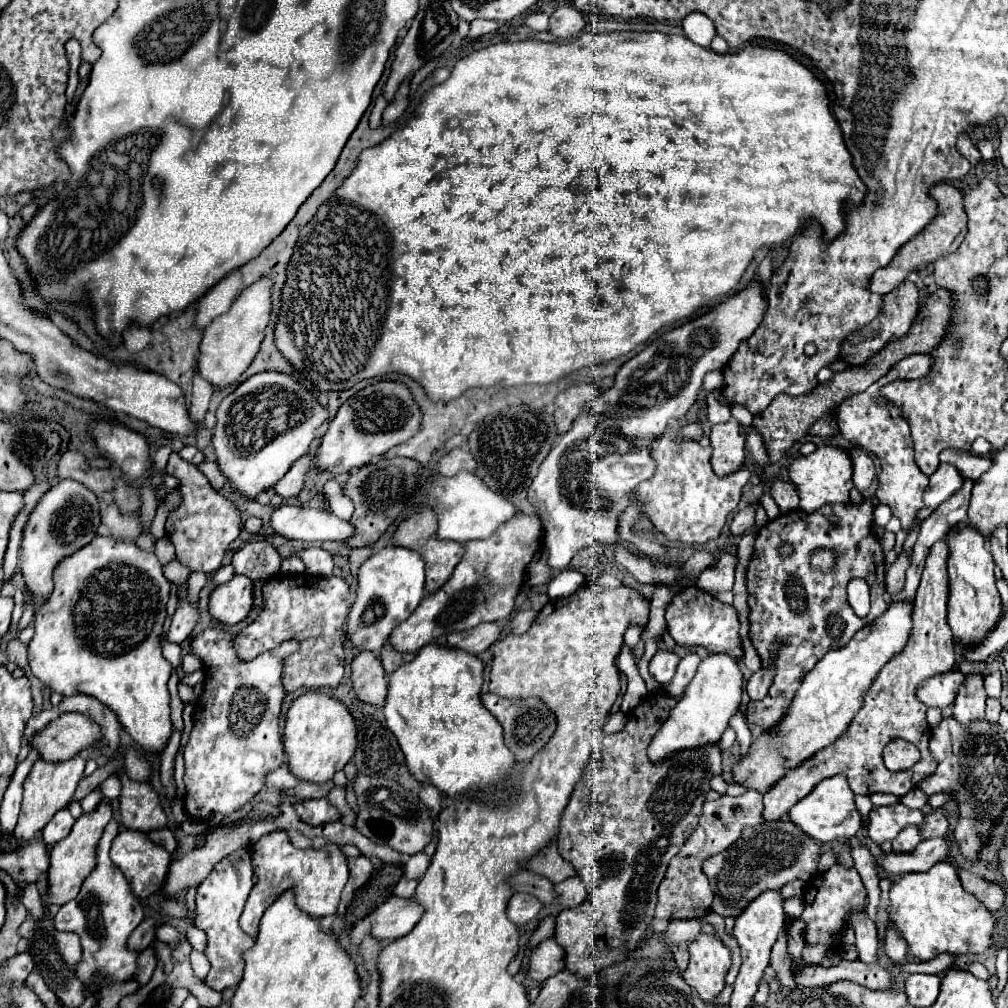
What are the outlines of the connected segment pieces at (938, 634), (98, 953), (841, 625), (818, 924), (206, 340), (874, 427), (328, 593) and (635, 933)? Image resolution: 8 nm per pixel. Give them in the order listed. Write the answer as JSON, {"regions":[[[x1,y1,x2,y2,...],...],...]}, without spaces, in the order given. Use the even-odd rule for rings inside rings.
{"regions":[[[942,538,930,548,930,554,926,558,926,566,922,572,920,588,916,592,916,602,912,610,912,630,910,630,910,642,906,642,906,650,902,650,902,654,896,654,894,658,890,658,890,662,886,662,886,666,882,666,878,678,874,678,874,686,870,686,870,690,866,692,862,710,854,714,846,732,830,746,820,750,814,758,800,764,796,770,788,772,786,778,782,778,774,786,774,790,764,794,764,810,762,810,764,820,768,822,780,820,784,814,788,814,788,810,796,802,808,796,818,782,832,778,836,774,844,774,848,778,848,784,854,794,870,796,874,792,892,792,900,798,908,794,912,788,916,788,924,778,934,774,936,760,928,750,930,726,924,714,926,708,916,700,916,686,922,680,950,672,956,666,954,638,946,622,946,602,948,602,946,556,948,556,948,544,946,538],[894,738,908,740,920,750,922,756,918,760,918,768,890,772,884,766,882,750]],[[112,819,104,829,102,838,96,846,96,868,84,880,84,886,74,902,64,904,54,916,54,928,60,932,76,932,82,940,82,960,76,966,76,976,88,984,88,980,100,972,108,980,130,980,136,972,138,952,130,952,126,948,126,940,130,932,144,920,142,906,138,898,132,894,128,880,118,870,118,866,110,860,110,844,119,833,119,825]],[[864,496,864,502,860,506,822,506,810,514,794,510,760,528,754,542,754,554,746,570,750,606,748,622,750,640,762,658,762,666,774,664,776,674,772,678,768,696,762,702,750,702,746,708,752,738,760,736,760,732,772,728,782,720,802,678,808,670,814,668,818,660,824,658,826,652,846,646,858,630,886,612,888,604,884,602,884,550,872,532,872,510,874,502],[830,512,836,512,840,516,840,522,836,526,828,522],[782,544,790,544,794,548,794,552,786,558,780,556],[818,548,830,550,838,556,836,566,830,572,816,572,810,568,810,556],[852,578,862,578,870,586,872,606,870,614,864,620,854,614,852,606,846,600,846,584],[776,640,782,640,786,644,772,658,770,646]],[[834,864,828,872,818,874,806,884,804,902,804,914,798,920,790,922,786,930,788,954,796,964,812,966,826,958,830,952,834,952,834,944,840,942,840,932,844,930,852,910,860,910,866,906,866,890,856,868,844,868,840,864]],[[268,278,254,282,234,300,226,314,220,314,204,328,198,356,198,374,216,390,224,390,234,384,258,354,264,330,270,320,270,288,272,282]],[[912,354,912,356,904,358,902,362,894,364,890,368,890,372,886,376,882,376,878,382,874,382,870,388,846,398,846,402,842,402,842,406,838,406,838,410,836,410,836,418,840,424,842,436,850,444,860,444,862,448,866,448,878,456,882,472,878,476,876,498,882,504,892,508,892,514,900,518,902,528,906,532,912,530,912,526,916,522,916,514,924,508,922,494,928,486,928,476,922,474,914,462,914,448,912,448,912,438,910,438,906,420,902,416,896,416,896,406,892,402,886,402,886,398,880,396,880,388,892,380,914,380,914,378,926,376,930,370,930,364,932,362,930,362,928,354]],[[278,574,276,578,268,580,262,586,262,612,254,618,252,624,248,624,246,628,242,628,236,636,234,636,234,644,236,644,236,654,238,658,252,660,258,654,276,648,278,644,282,644,284,640,298,640,302,642,300,650,290,654,284,660,284,668,282,668,282,684,286,694,296,692,296,690,314,690,314,688,336,688,344,676,344,648,342,648,342,626,348,614,348,602,346,598,349,596,349,586,344,578,322,578,322,576,312,576,312,574]],[[666,692,648,694,632,712,626,726,618,734,604,736,600,754,602,764,594,772,588,764,582,780,576,784,570,802,560,818,558,852,564,860,576,866,580,878,590,890,590,898,572,910,564,910,556,918,554,940,564,948,566,968,574,974,590,976,598,974,626,958,626,954,638,946,640,938,646,934,650,920,654,918,656,892,666,874,668,862,678,854,686,838,694,832,698,818,702,814,704,796,710,790,710,778,722,774,720,750,718,746,704,746,696,750,686,750,676,756,676,760,664,760,652,764,646,756,646,748,654,734,660,730,668,712,676,706,676,698]]]}

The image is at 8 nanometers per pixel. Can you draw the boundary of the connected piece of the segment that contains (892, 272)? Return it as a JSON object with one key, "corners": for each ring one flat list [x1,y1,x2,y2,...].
{"corners":[[936,184,930,188,928,194,930,194,930,198,936,200,938,214,934,216,930,226,922,234,916,234,916,238,912,238,912,242,906,242,906,246,902,246,902,250,898,250,898,254,894,256,890,266,876,270,874,278,870,278,872,292,876,292,880,296,888,294,900,282,904,282,910,272,922,270,930,262,934,262,946,254,952,254,960,246,960,242,964,240,964,236,966,236,966,212,964,212,964,204,962,204,962,192,950,184]]}

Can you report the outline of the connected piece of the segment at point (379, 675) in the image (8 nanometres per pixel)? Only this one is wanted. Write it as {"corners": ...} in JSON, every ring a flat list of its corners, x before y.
{"corners":[[360,652,354,658,352,684,362,702,384,706,384,700,388,694,388,680,376,652]]}

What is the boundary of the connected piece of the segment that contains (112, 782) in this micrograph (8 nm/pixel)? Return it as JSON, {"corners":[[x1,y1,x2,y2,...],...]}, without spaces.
{"corners":[[112,776,112,778,104,780,104,782,98,786,98,790,102,792,102,796,104,796,106,800,114,800,114,798,118,798,120,792,122,792,122,788,120,788,120,780,118,780,116,776]]}

